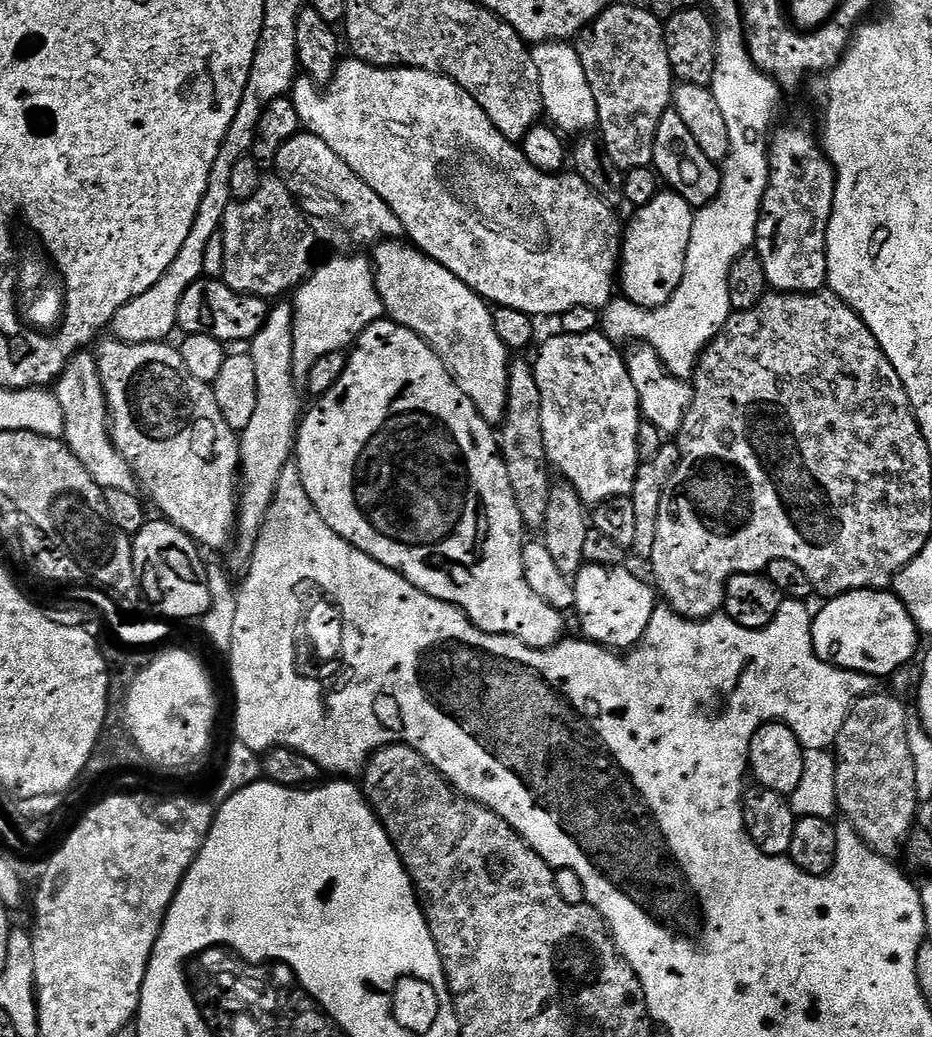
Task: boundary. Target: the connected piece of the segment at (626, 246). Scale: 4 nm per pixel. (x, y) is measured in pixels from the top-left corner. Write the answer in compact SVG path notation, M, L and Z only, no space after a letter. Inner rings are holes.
M662 190L658 195L646 202L646 206L635 209L631 213L632 221L627 221L622 232L622 247L620 249L620 267L618 269L618 288L623 299L634 302L639 308L660 308L678 290L682 282L682 274L686 270L686 250L690 246L690 230L696 217L694 210L677 192Z

